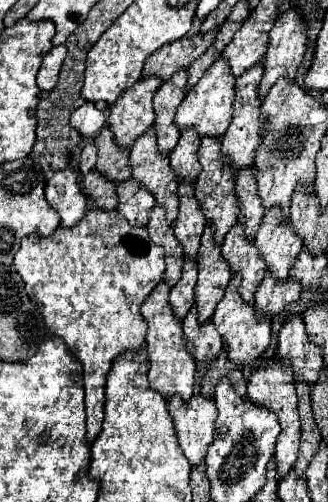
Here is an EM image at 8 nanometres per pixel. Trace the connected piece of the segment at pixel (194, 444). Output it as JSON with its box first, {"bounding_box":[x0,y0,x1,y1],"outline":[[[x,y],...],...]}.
{"bounding_box":[168,395,218,467],"outline":[[[174,395],[168,399],[168,409],[176,425],[180,447],[192,467],[196,467],[204,461],[206,449],[214,437],[214,421],[218,413],[214,399],[194,395],[190,401],[182,401]]]}

